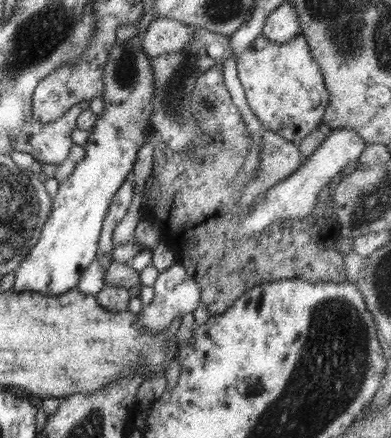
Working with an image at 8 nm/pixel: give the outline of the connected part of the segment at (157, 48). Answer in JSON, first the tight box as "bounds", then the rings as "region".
{"bounds":[142,17,194,58],"region":[[[156,17],[144,32],[142,50],[148,57],[154,58],[184,51],[192,39],[194,28],[173,19]]]}

